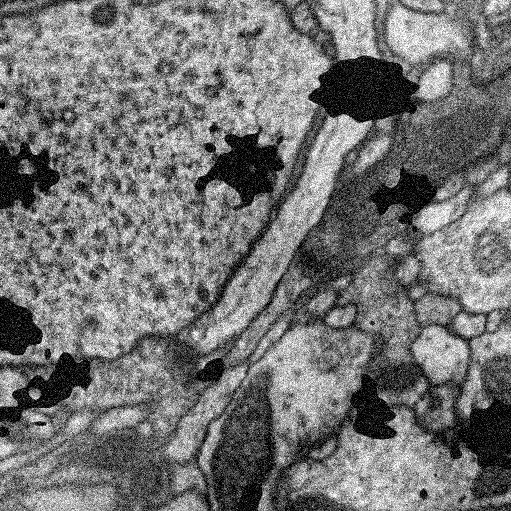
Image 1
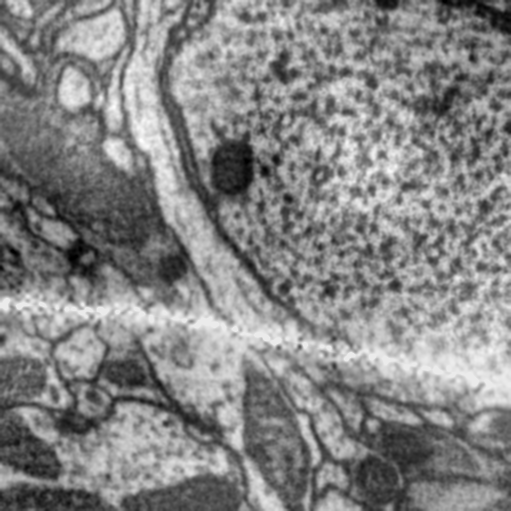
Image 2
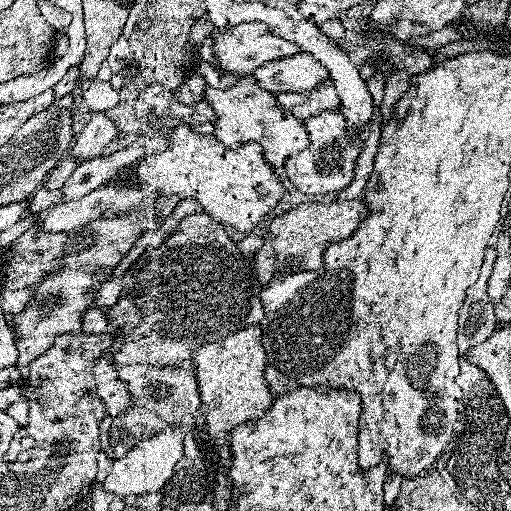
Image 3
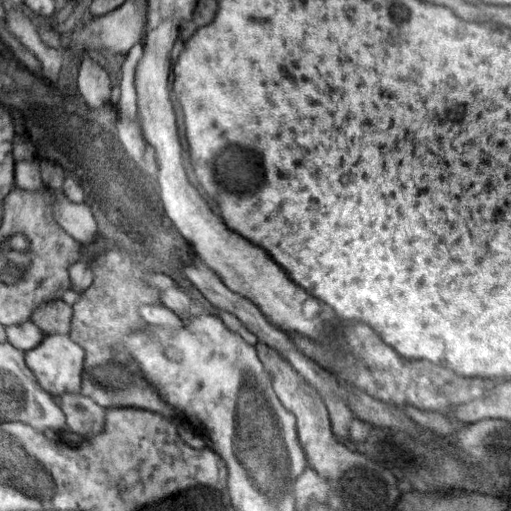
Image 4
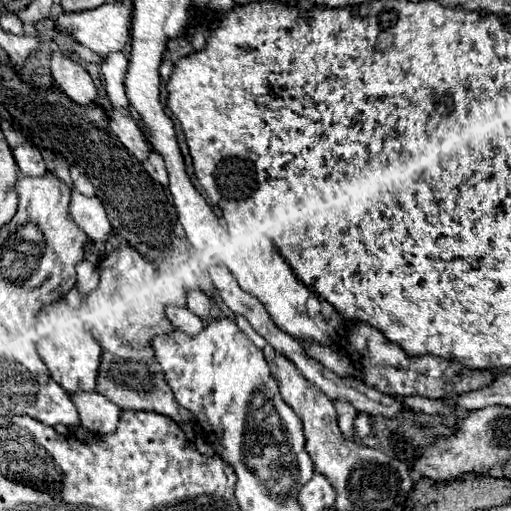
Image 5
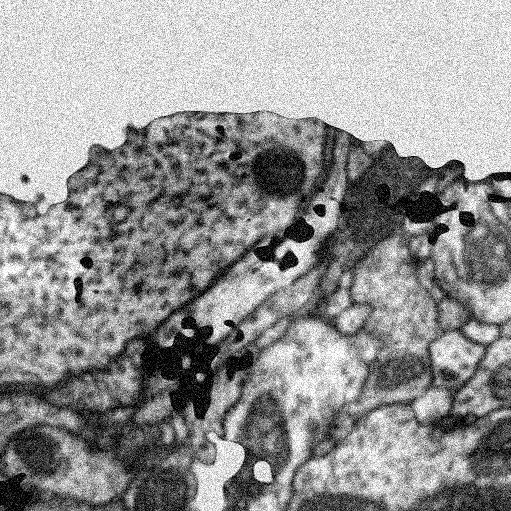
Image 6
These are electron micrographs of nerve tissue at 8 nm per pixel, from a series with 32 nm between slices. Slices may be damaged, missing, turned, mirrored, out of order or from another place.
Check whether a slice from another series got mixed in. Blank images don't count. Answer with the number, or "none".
3

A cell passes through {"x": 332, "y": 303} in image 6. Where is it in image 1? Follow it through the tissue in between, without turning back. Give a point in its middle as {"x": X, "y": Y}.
{"x": 320, "y": 303}

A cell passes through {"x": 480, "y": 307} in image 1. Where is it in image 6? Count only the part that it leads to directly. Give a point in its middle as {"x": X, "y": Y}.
{"x": 473, "y": 256}

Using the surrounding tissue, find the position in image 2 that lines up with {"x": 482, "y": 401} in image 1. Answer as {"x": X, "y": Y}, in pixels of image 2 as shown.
{"x": 46, "y": 394}

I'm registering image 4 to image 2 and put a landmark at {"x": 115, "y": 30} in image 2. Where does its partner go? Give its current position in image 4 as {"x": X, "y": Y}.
{"x": 127, "y": 26}

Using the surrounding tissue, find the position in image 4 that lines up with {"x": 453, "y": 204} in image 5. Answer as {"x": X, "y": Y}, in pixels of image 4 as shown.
{"x": 452, "y": 213}

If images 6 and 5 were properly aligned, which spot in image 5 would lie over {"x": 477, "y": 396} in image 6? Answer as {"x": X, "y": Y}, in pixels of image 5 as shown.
{"x": 52, "y": 403}

